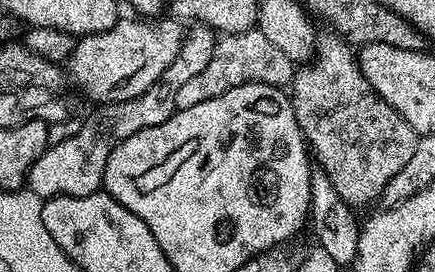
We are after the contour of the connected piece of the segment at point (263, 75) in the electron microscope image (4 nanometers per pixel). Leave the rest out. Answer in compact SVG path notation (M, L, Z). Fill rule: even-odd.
M255 30L222 36L215 43L212 62L208 62L208 66L204 66L204 70L200 70L200 74L196 74L190 81L184 82L184 86L180 86L174 99L174 107L179 109L197 106L199 102L208 102L208 98L216 98L236 86L244 86L248 82L286 86L293 81L295 71L295 61L290 60L288 54L283 54L269 38L264 38L262 32Z

